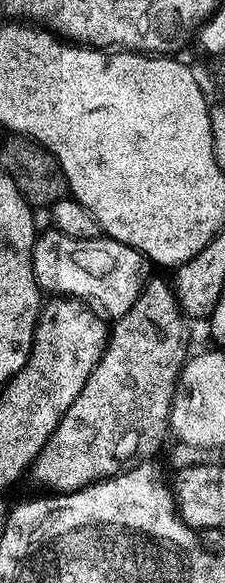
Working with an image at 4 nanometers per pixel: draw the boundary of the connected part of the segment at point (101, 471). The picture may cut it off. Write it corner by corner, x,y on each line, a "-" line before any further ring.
152,277
143,287
141,296
137,296
133,308
118,318
114,323
116,326
110,327
107,347
89,380
85,380
85,388
81,388
77,400
69,404
65,416
31,463
29,474
35,477
37,485
44,486
47,492
69,494
105,478
114,478
132,464
151,460
147,458
153,457
162,448
163,441
169,438
171,397
175,394
175,384
185,361
183,322
185,318
172,287

